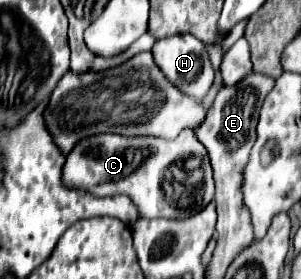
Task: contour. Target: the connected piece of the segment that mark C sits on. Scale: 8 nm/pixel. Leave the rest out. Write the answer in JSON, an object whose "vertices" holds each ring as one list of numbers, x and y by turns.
{"vertices":[[183,130,173,140,163,138,151,138,151,136,139,136,139,138,127,138,119,134,97,134,83,138,71,154,67,154,67,162,63,166,63,182,65,186,87,190,95,196,115,196,115,194,127,194,139,214,143,218,159,218,163,214,163,174,165,170,177,160,177,158,189,158,189,156,201,156,205,162,205,200,211,200,211,194,215,190,213,184,213,172,207,158,205,146,195,138,193,130]]}

